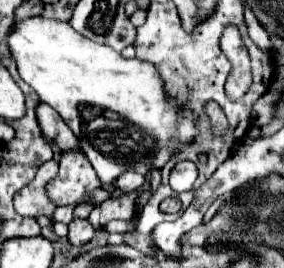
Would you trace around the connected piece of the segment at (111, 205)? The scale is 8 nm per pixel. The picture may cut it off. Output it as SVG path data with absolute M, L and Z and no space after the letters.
M130 192L130 194L122 194L116 198L108 198L106 202L102 202L100 206L100 224L106 224L110 220L134 220L138 214L136 208L136 200L138 200L140 192Z

